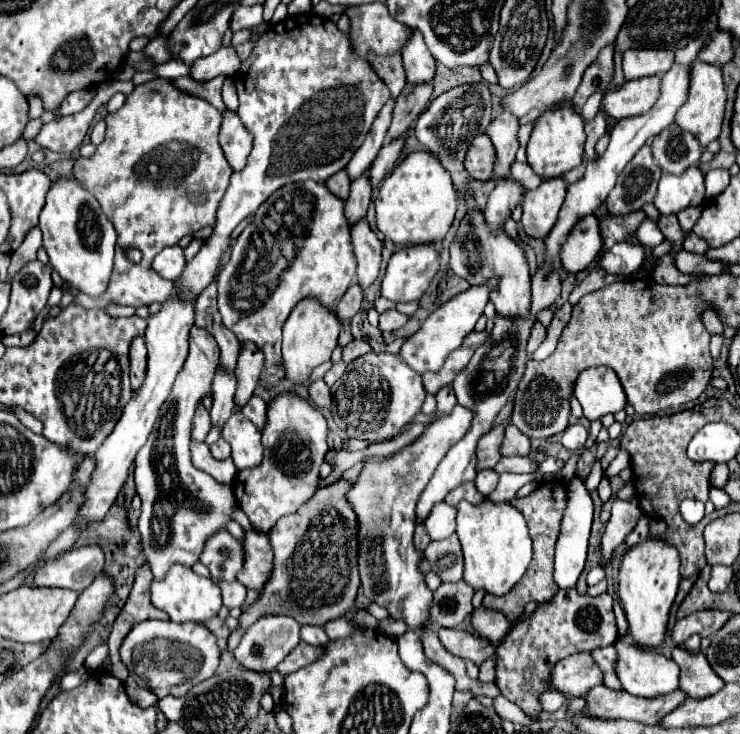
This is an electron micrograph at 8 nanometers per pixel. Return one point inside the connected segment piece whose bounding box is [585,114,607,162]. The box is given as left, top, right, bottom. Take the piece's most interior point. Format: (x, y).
(596, 128)

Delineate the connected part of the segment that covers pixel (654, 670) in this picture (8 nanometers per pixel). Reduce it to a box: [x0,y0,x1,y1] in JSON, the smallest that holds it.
[615,636,679,698]

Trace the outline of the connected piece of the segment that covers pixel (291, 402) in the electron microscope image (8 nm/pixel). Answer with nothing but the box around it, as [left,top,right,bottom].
[233,394,329,534]

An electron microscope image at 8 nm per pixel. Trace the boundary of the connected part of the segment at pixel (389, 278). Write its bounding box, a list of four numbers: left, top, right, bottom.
[381,244,439,302]

